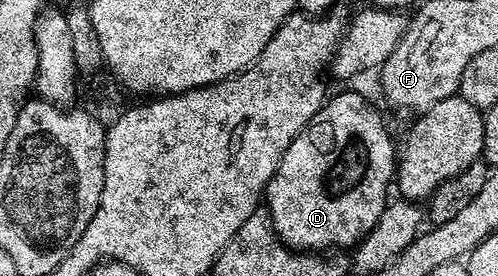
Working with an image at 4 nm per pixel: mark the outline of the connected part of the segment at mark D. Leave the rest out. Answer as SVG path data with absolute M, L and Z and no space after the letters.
M338 94L335 98L333 95L327 97L326 101L322 103L321 108L316 112L316 116L312 116L312 120L307 126L294 137L292 144L288 144L288 148L282 154L280 161L278 161L278 167L272 176L272 180L266 185L264 206L267 206L265 209L268 211L270 225L274 227L275 236L285 246L290 247L291 250L299 252L326 252L331 248L353 248L362 241L362 237L365 234L372 232L376 220L380 220L380 212L384 212L388 201L386 193L392 190L392 183L395 181L395 178L396 142L394 146L389 132L386 131L385 124L382 123L381 116L358 94Z

